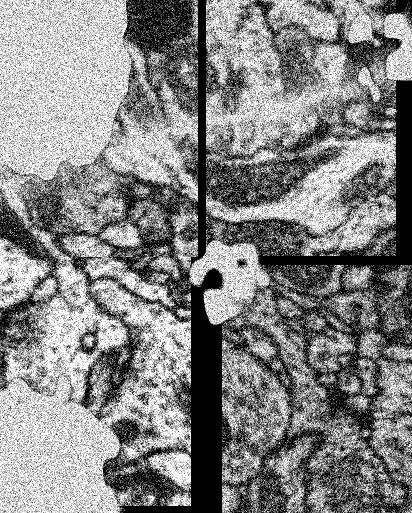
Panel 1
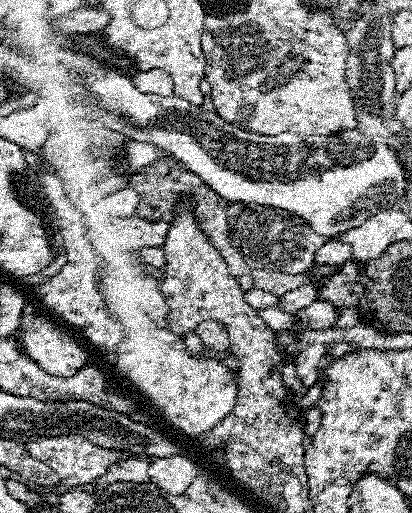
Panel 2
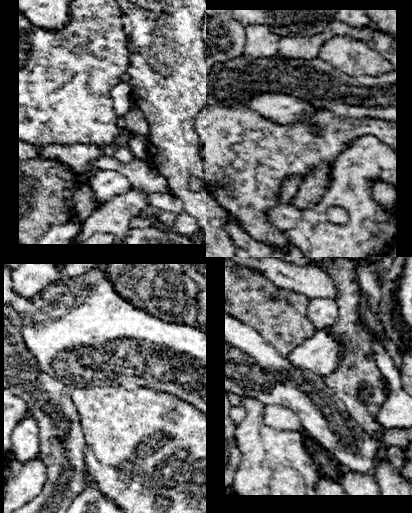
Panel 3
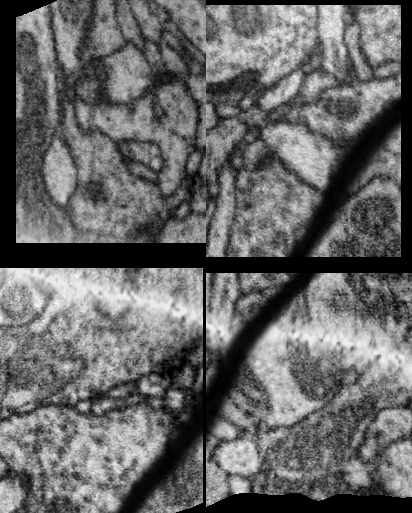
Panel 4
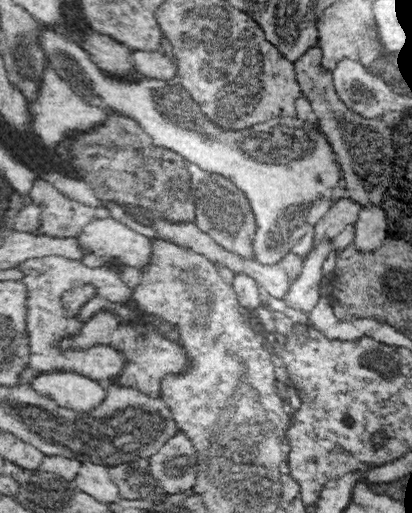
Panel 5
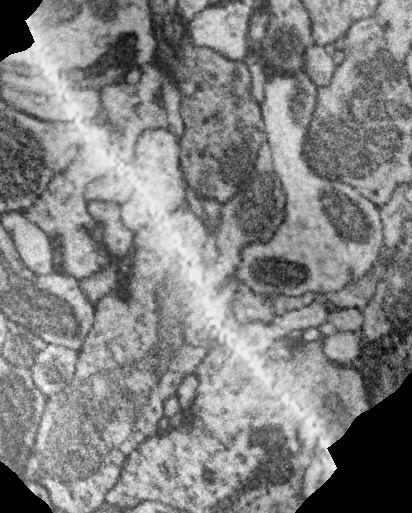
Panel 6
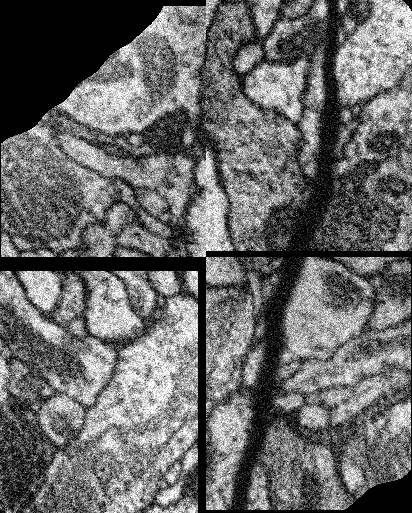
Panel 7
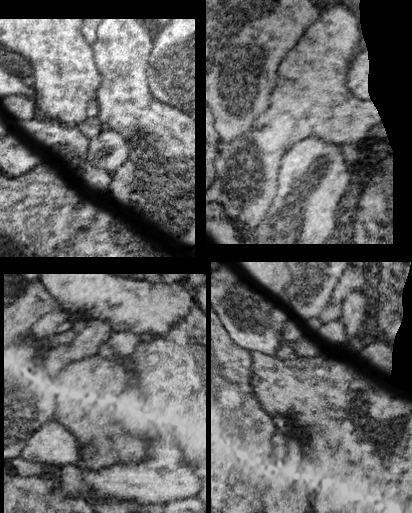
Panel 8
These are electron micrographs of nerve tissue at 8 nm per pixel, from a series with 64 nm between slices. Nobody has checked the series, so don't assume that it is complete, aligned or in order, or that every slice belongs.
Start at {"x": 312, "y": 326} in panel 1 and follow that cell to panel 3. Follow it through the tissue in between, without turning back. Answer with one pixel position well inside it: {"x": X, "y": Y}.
{"x": 112, "y": 217}

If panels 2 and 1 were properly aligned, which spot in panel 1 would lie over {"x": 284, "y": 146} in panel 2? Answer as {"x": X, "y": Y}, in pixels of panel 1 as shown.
{"x": 264, "y": 165}

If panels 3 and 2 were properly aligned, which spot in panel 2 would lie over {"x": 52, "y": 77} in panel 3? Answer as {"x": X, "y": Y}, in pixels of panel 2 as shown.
{"x": 376, "y": 429}

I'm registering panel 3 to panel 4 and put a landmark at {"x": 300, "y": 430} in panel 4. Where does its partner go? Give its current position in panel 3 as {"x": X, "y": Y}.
{"x": 23, "y": 341}

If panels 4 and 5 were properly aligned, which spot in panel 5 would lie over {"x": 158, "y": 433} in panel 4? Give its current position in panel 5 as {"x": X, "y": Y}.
{"x": 312, "y": 346}

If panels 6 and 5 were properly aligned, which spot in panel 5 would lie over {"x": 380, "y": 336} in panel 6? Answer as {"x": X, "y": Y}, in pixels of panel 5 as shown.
{"x": 381, "y": 201}

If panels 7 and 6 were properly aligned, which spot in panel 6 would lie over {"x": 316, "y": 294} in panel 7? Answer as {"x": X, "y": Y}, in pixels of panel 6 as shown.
{"x": 321, "y": 222}

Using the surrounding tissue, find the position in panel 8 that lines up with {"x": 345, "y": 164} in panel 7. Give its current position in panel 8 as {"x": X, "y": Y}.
{"x": 133, "y": 156}

